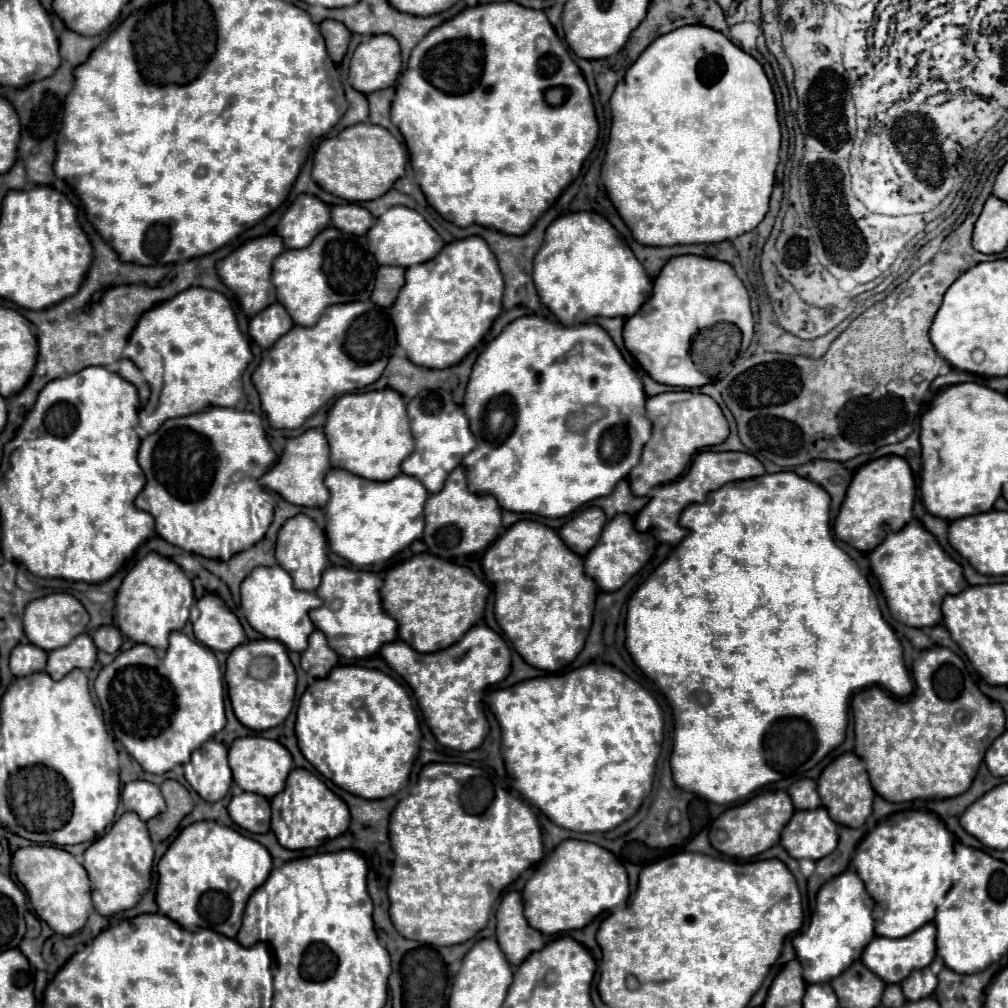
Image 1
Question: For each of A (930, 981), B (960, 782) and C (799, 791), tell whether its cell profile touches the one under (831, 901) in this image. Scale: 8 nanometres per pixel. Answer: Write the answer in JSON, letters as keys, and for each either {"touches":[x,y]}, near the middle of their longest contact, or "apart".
{"A":"apart","B":"apart","C":"apart"}

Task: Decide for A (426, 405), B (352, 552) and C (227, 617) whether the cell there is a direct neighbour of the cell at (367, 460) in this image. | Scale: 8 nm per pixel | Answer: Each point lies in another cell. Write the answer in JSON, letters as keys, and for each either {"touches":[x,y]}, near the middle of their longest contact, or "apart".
{"A":{"touches":[411,434]},"B":{"touches":[363,477]},"C":"apart"}

